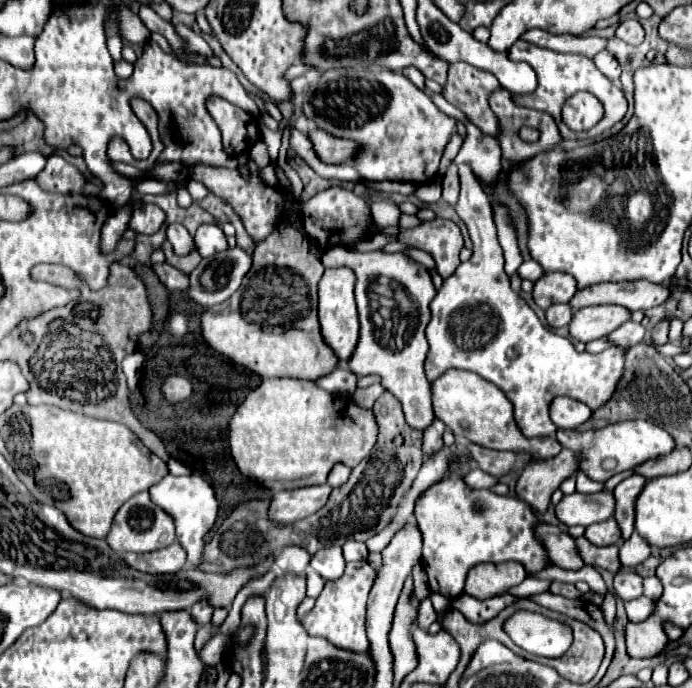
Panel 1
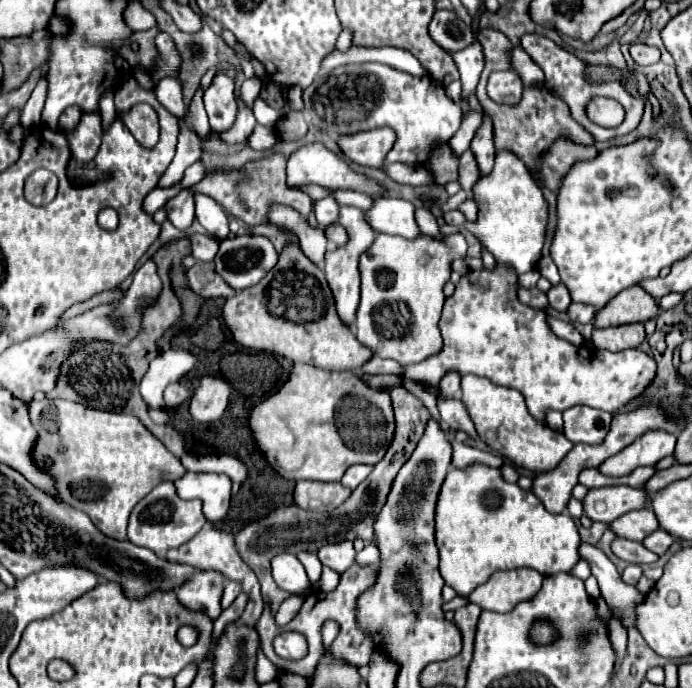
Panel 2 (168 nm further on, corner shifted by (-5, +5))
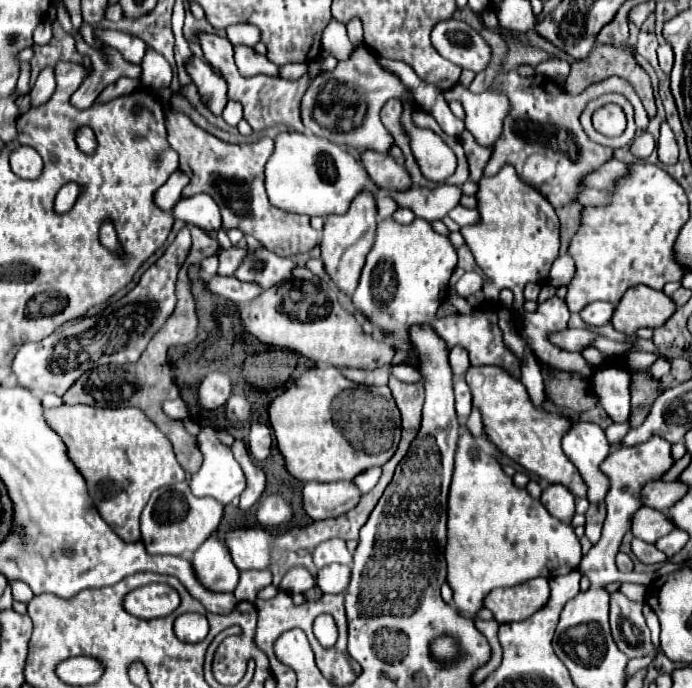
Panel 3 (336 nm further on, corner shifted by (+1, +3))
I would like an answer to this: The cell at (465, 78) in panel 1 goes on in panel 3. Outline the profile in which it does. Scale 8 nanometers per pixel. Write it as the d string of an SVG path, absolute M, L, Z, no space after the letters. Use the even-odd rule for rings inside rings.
M508 71L508 73L498 75L494 87L504 89L504 93L508 95L508 99L512 103L512 111L504 121L504 131L502 131L500 139L494 143L494 153L484 169L484 175L492 177L504 165L512 165L518 171L518 175L522 175L524 163L530 155L540 155L544 159L552 159L552 175L548 179L532 183L532 185L554 207L564 207L564 205L574 203L578 191L582 189L582 179L586 175L594 173L596 169L600 169L612 157L612 149L590 141L578 121L578 117L588 101L592 101L596 95L602 95L606 91L620 91L634 105L636 121L640 121L640 129L648 127L646 109L642 107L640 97L636 95L634 87L626 79L616 77L616 75L602 79L598 83L592 83L582 95L566 93L552 79L548 79L544 75L540 75L540 81L538 81L538 77L520 77L516 71Z

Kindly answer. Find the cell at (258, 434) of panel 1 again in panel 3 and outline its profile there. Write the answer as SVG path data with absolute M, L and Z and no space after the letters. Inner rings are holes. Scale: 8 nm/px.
M320 367L306 371L294 385L288 387L286 393L276 397L270 407L270 423L274 429L274 437L280 453L286 459L288 471L300 481L352 481L356 475L370 467L384 465L398 449L402 419L394 397L388 387L368 387L366 391L352 389L356 383L348 381L340 375L336 367Z

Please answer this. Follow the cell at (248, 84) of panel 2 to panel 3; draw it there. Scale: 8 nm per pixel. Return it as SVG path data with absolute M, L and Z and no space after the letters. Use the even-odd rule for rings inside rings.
M234 45L234 59L236 67L244 77L266 73L266 75L278 75L278 67L266 57L256 53L252 47L246 45Z

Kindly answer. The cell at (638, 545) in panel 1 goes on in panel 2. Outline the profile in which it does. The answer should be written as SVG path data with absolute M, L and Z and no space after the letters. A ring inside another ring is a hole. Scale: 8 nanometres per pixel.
M656 529L656 531L652 531L652 535L648 535L642 543L644 543L644 547L648 547L652 553L656 553L656 555L662 555L670 545L672 545L672 537L664 531L664 529Z

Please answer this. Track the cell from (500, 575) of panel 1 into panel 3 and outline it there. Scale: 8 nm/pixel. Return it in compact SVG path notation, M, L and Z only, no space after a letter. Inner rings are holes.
M536 577L518 587L494 589L490 597L486 597L484 605L494 613L498 623L510 623L532 617L538 609L542 609L542 605L546 605L548 597L550 597L548 579Z

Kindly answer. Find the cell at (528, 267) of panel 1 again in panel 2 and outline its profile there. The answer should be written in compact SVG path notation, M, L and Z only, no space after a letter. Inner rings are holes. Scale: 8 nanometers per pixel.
M542 257L542 259L540 259L538 271L540 271L540 275L546 277L552 285L556 285L556 283L560 283L561 281L560 275L558 275L558 269L556 269L556 265L554 265L554 261L552 261L550 257Z

